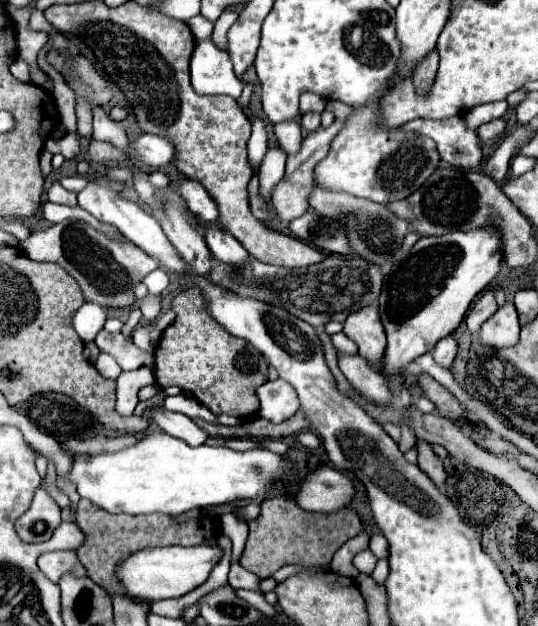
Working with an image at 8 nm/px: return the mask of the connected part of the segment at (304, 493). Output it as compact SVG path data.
M318 468L300 484L296 502L310 512L336 512L346 508L354 494L356 488L346 474L334 468Z

